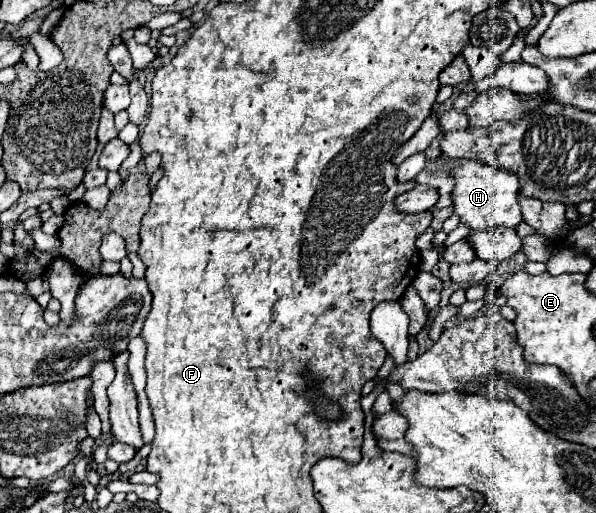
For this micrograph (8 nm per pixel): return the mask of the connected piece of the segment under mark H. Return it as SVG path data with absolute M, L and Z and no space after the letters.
M446 156L432 158L426 166L432 170L446 170L454 178L456 184L450 192L454 214L458 214L460 220L468 224L472 230L488 230L496 226L516 228L522 222L522 212L518 204L520 184L512 172L494 168L480 160L452 160Z

